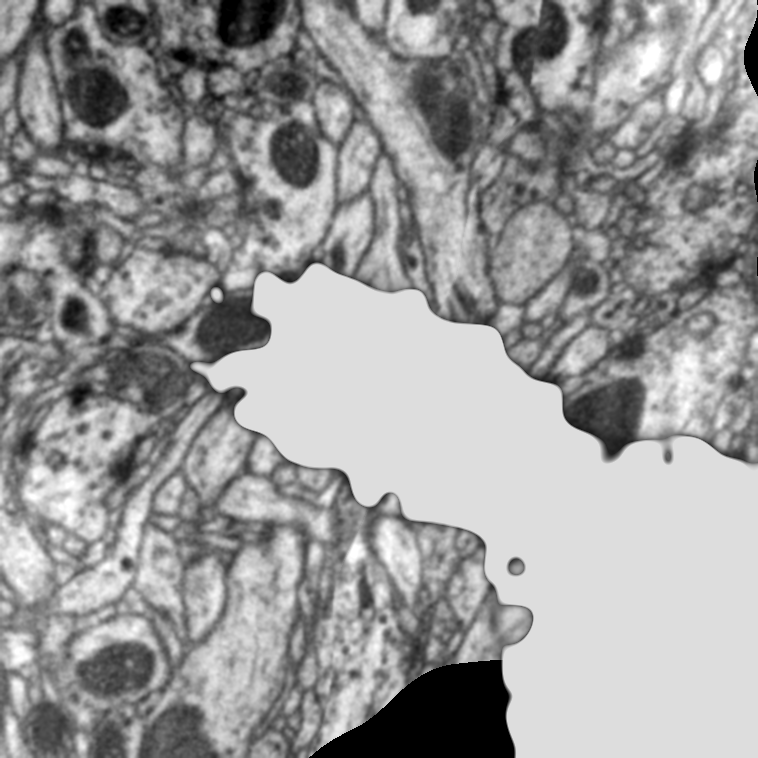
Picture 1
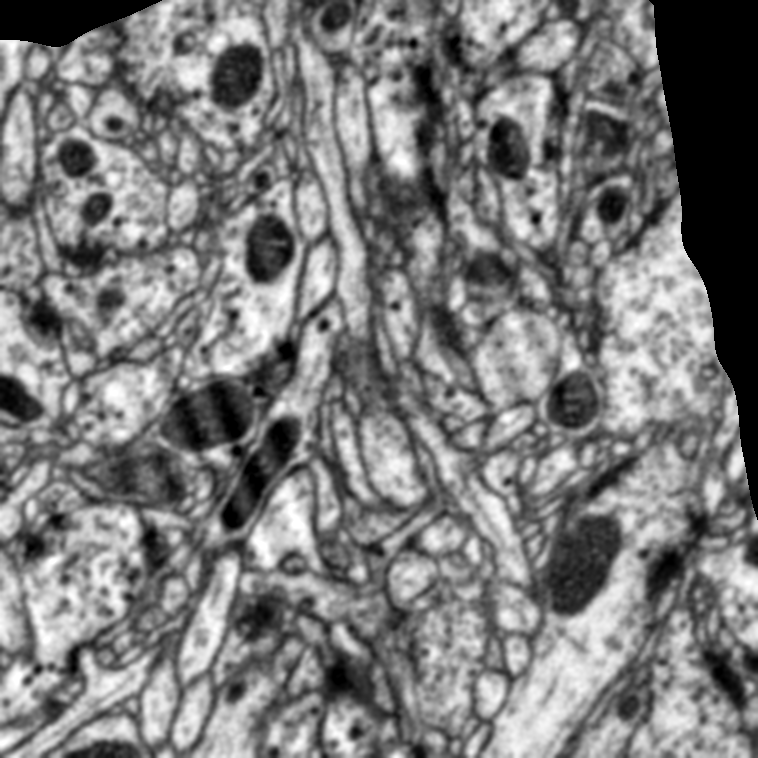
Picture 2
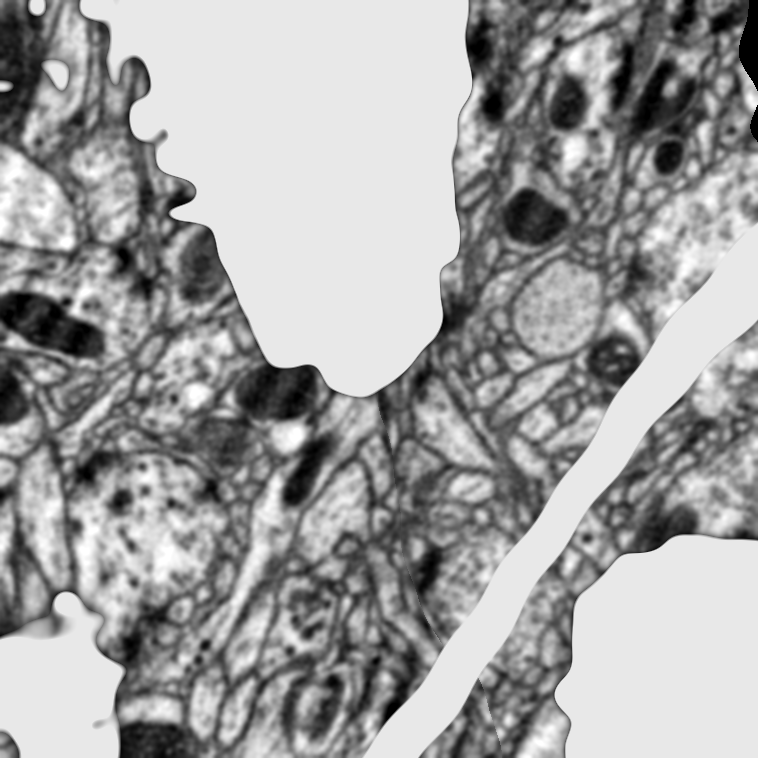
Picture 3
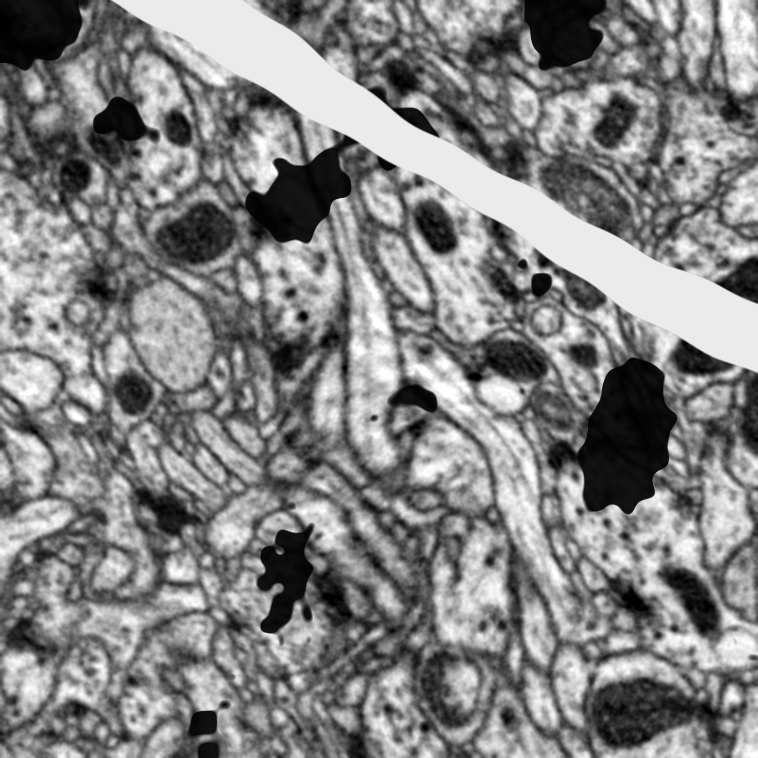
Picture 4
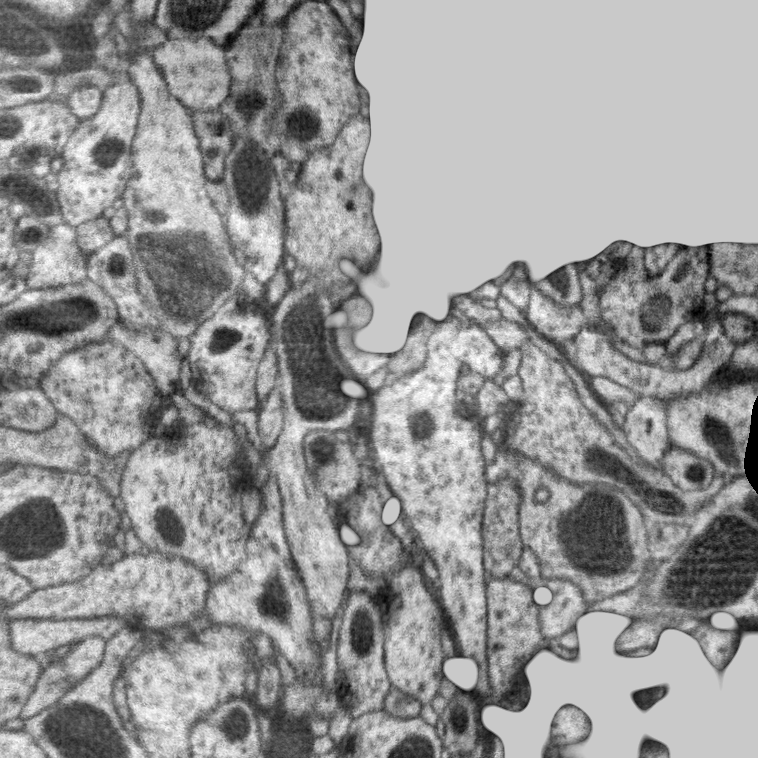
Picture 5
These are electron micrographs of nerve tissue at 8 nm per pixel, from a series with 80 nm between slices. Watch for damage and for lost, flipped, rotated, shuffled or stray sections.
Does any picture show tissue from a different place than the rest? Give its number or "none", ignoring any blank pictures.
5

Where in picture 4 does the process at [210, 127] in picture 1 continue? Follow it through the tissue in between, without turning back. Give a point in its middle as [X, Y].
[523, 107]

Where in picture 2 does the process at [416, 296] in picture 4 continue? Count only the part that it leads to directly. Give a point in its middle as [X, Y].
[322, 263]

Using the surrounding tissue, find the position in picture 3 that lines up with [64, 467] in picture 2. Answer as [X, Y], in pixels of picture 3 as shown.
[128, 408]

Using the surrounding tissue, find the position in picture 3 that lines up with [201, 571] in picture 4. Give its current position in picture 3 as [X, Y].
[586, 566]

